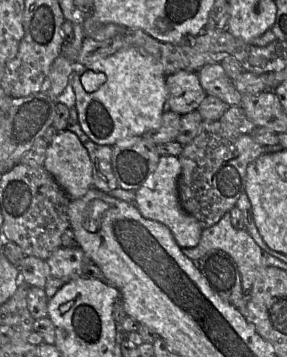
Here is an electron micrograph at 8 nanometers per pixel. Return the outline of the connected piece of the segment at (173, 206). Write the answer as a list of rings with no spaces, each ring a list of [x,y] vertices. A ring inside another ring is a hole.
[[[161,156],[156,169],[147,182],[135,191],[134,205],[145,219],[165,225],[172,233],[177,245],[183,248],[194,248],[198,245],[203,228],[190,214],[185,212],[178,198],[178,179],[181,164],[177,156]]]

